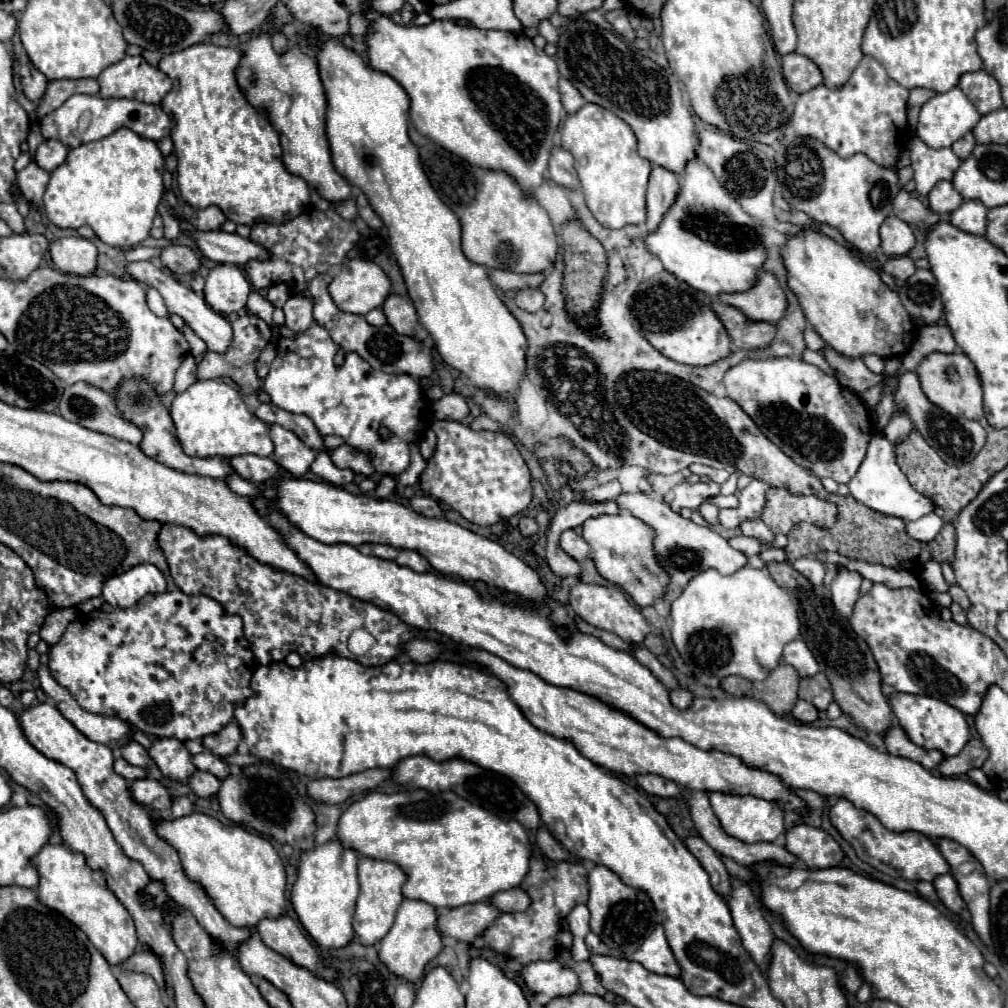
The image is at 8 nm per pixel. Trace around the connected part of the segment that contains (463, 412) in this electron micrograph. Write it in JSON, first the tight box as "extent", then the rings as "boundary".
{"extent":[432,394,470,422],"boundary":[[[448,394],[442,400],[434,402],[432,412],[434,412],[436,420],[456,420],[456,422],[460,422],[470,414],[470,408],[460,394]]]}

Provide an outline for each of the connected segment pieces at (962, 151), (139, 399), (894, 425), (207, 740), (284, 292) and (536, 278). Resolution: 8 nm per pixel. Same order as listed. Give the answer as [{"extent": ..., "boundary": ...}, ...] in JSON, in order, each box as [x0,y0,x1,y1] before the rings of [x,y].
[{"extent":[952,132,976,158],"boundary":[[[968,132],[964,138],[960,138],[956,144],[952,144],[952,150],[954,150],[954,154],[958,156],[958,158],[968,158],[970,154],[972,154],[972,148],[976,146],[976,140],[974,140],[974,134],[972,132]]]},{"extent":[114,378,232,478],"boundary":[[[128,378],[122,380],[120,386],[116,388],[114,394],[114,404],[116,408],[122,412],[122,418],[130,424],[136,424],[142,430],[142,442],[138,444],[138,448],[150,456],[152,460],[174,468],[178,472],[188,472],[188,474],[198,474],[198,476],[210,476],[210,478],[224,478],[228,476],[228,472],[232,472],[228,460],[220,458],[220,456],[212,456],[212,458],[196,458],[196,456],[186,456],[182,452],[182,446],[176,438],[176,428],[172,422],[172,416],[168,412],[168,408],[162,404],[162,396],[154,390],[154,386],[146,380],[146,378]]]},{"extent":[884,410,912,444],"boundary":[[[894,410],[892,418],[888,422],[888,426],[884,428],[884,436],[894,444],[896,440],[904,440],[904,436],[908,436],[908,432],[912,430],[912,422],[906,414],[906,410]]]},{"extent":[202,722,242,756],"boundary":[[[230,722],[228,726],[224,726],[218,734],[212,734],[212,736],[204,736],[202,744],[212,750],[216,756],[230,756],[236,752],[238,744],[242,740],[242,730],[236,722]]]},{"extent":[266,284,290,308],"boundary":[[[274,284],[274,286],[270,286],[266,298],[268,298],[268,302],[270,302],[272,306],[282,308],[284,302],[290,298],[290,286],[288,286],[288,284]]]},{"extent":[490,270,546,292],"boundary":[[[492,270],[490,278],[500,290],[508,292],[508,290],[522,290],[528,286],[540,286],[546,276],[542,272],[538,272],[538,274],[516,274],[510,270]]]}]

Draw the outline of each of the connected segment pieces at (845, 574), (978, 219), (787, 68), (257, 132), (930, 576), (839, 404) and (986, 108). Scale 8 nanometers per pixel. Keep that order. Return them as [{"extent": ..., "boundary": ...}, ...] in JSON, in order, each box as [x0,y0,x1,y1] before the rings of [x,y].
[{"extent":[830,566,862,618],"boundary":[[[840,566],[836,578],[830,584],[834,608],[846,618],[852,614],[852,608],[860,596],[860,582],[862,582],[862,576],[858,572],[850,572]]]},{"extent":[950,200,988,236],"boundary":[[[964,200],[964,204],[950,214],[950,222],[970,234],[984,236],[986,234],[986,214],[988,208],[978,200]]]},{"extent":[782,52,824,94],"boundary":[[[796,52],[782,58],[782,70],[784,70],[786,84],[796,94],[808,92],[808,90],[812,90],[824,82],[820,68],[810,58],[800,56]]]},{"extent":[158,42,310,226],"boundary":[[[206,42],[168,54],[158,64],[158,68],[172,80],[172,90],[162,98],[160,106],[172,122],[170,137],[178,158],[176,178],[180,184],[180,195],[194,208],[208,208],[212,204],[218,206],[234,224],[252,226],[258,220],[288,222],[302,214],[308,206],[310,188],[300,176],[294,176],[284,168],[278,132],[272,124],[268,124],[266,116],[260,116],[260,112],[244,100],[234,76],[238,62],[240,52],[234,48],[222,48]]]},{"extent":[922,562,948,592],"boundary":[[[932,562],[932,566],[926,566],[924,574],[922,574],[926,586],[930,590],[936,590],[936,592],[948,592],[948,586],[946,586],[946,580],[940,572],[940,566],[936,566],[936,562]]]},{"extent":[722,358,872,484],"boundary":[[[746,358],[728,368],[722,378],[728,398],[732,398],[762,430],[796,464],[810,470],[818,478],[832,478],[848,484],[858,472],[872,426],[868,410],[860,396],[844,388],[836,376],[822,372],[800,358]]]},{"extent":[958,70,1002,114],"boundary":[[[976,70],[976,72],[962,74],[958,86],[972,100],[972,104],[976,104],[976,110],[980,114],[994,112],[996,108],[1002,106],[1000,84],[986,70]]]}]

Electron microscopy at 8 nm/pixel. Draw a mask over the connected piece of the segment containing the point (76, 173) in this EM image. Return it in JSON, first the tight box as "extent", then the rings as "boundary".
{"extent":[44,128,164,248],"boundary":[[[120,128],[104,140],[88,142],[68,152],[66,162],[50,174],[44,192],[46,216],[58,228],[90,226],[102,242],[114,248],[138,246],[148,238],[164,194],[162,172],[164,156],[156,142]]]}

